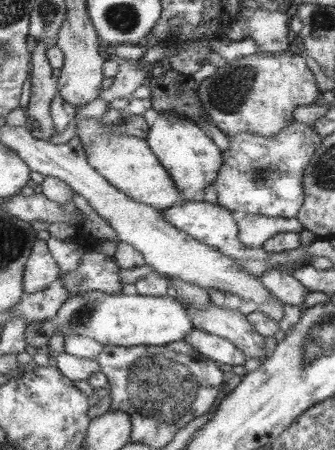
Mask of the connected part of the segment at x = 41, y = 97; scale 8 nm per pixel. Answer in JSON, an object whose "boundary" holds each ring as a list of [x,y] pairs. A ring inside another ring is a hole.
{"boundary":[[[36,42],[35,49],[31,49],[34,71],[31,74],[31,96],[27,107],[29,123],[26,125],[34,132],[36,138],[50,141],[50,138],[55,134],[55,128],[53,119],[51,119],[51,114],[49,113],[49,105],[51,105],[53,97],[57,95],[58,85],[57,79],[52,76],[52,71],[55,66],[52,64],[52,59],[47,58],[47,50],[49,48],[49,45],[45,44],[45,42]],[[31,122],[39,123],[39,127],[33,127]]]}

